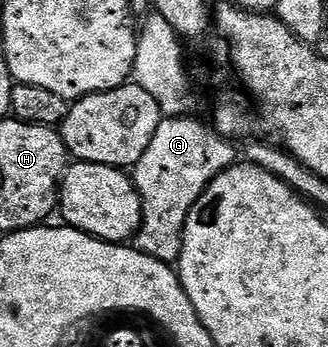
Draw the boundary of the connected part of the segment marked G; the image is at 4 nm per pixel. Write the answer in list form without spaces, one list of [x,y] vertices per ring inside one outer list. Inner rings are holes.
[[[162,117],[155,136],[151,136],[151,144],[147,144],[147,152],[131,170],[141,197],[141,229],[135,235],[135,249],[160,262],[173,264],[181,257],[183,232],[191,208],[211,182],[239,158],[228,137],[195,119]]]

